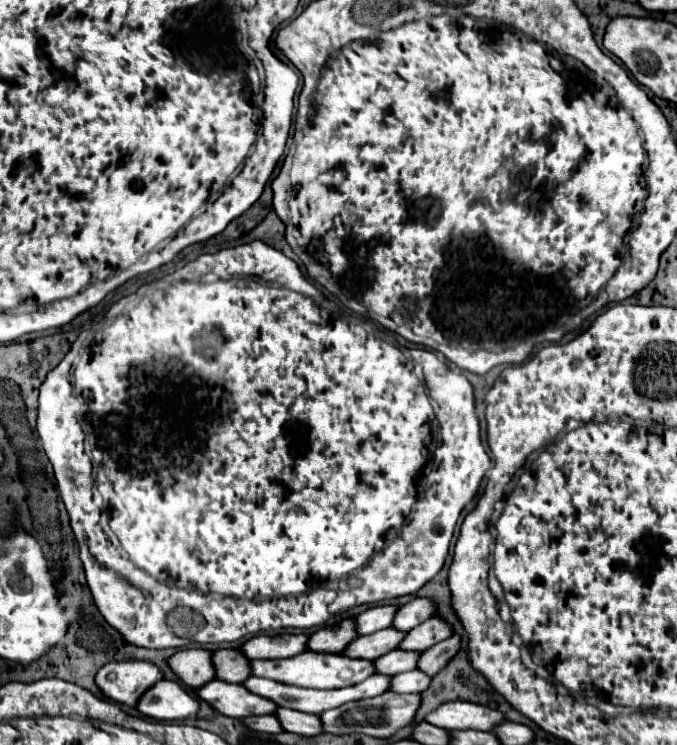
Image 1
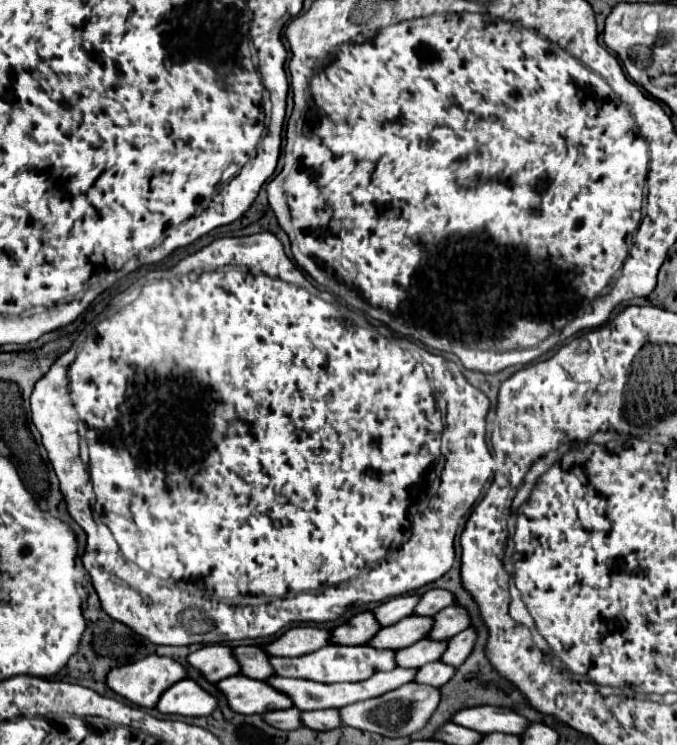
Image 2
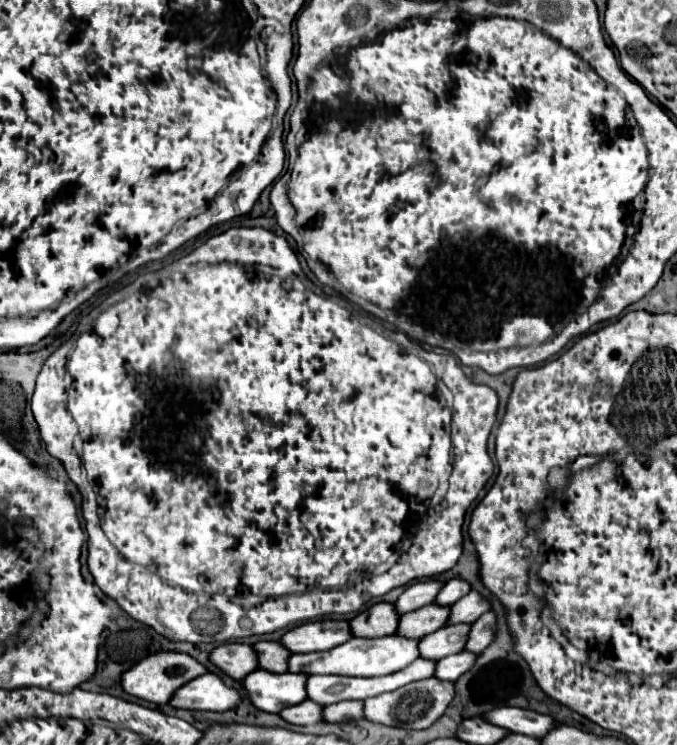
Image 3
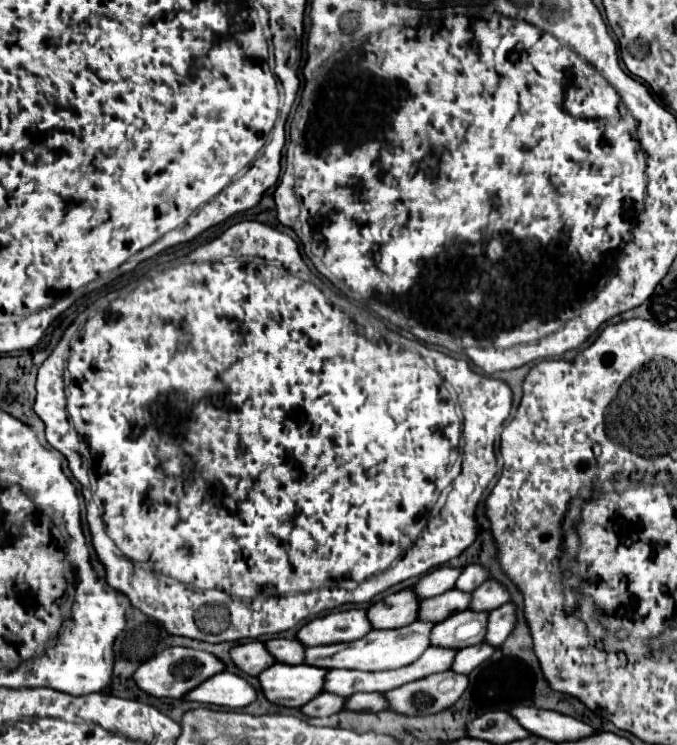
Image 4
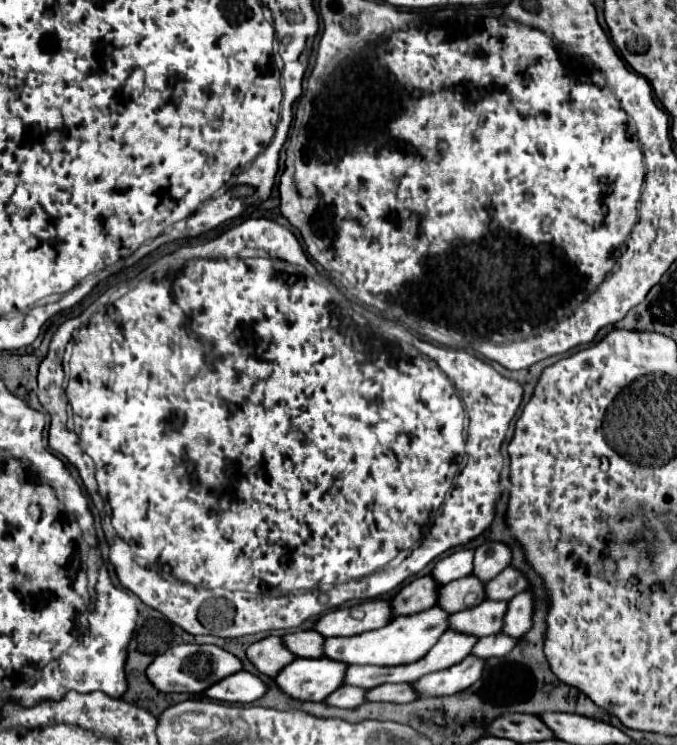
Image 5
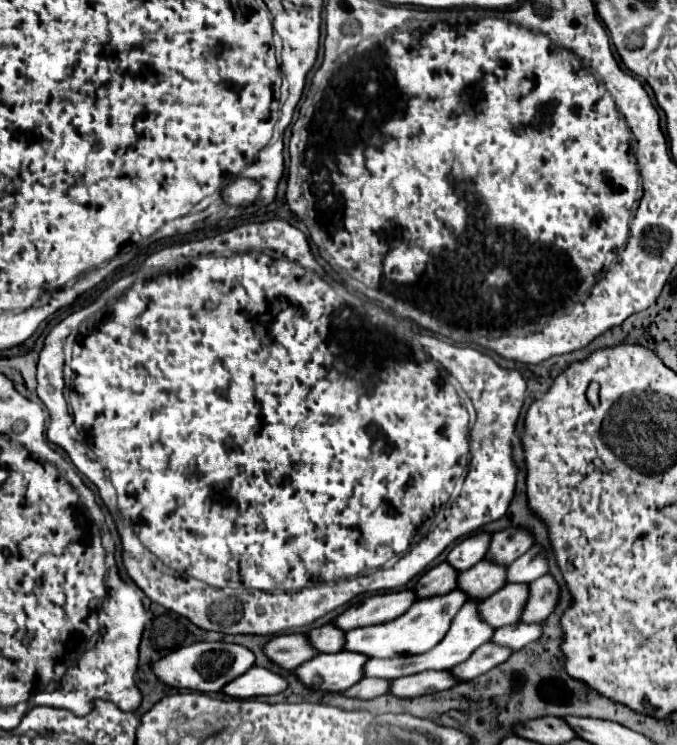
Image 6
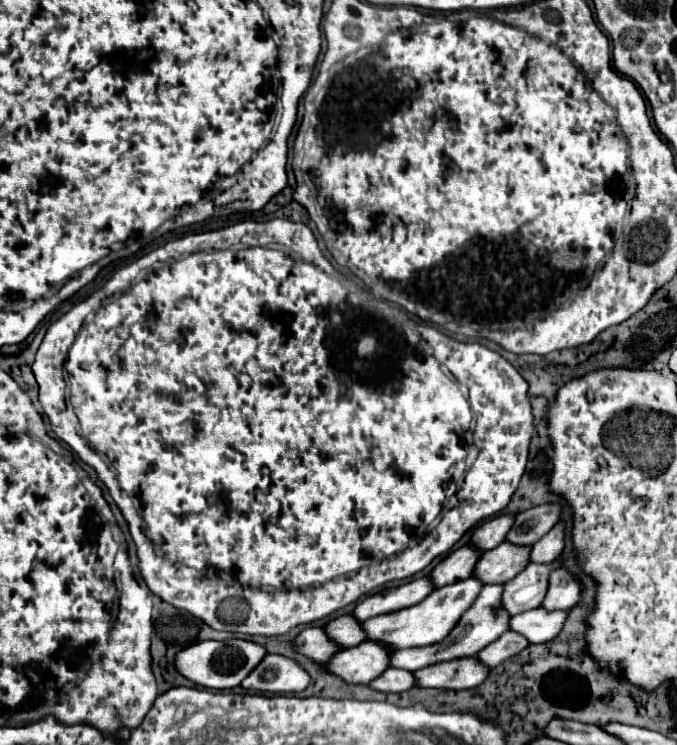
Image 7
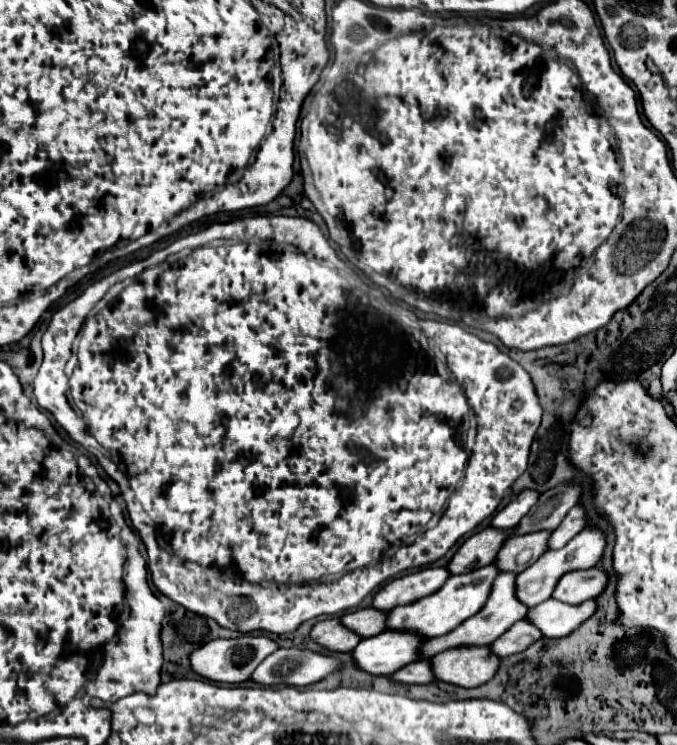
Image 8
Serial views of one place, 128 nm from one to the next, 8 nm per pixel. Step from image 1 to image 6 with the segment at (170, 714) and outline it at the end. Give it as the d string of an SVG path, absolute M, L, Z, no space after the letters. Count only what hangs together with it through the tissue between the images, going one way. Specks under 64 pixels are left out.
M252 666L246 674L224 686L224 692L234 698L254 698L280 694L288 688L288 682L278 674L262 666Z

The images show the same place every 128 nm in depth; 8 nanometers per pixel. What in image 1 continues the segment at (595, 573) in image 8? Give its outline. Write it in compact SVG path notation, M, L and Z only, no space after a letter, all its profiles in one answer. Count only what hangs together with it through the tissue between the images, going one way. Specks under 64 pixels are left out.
M456 634L448 640L438 642L436 646L422 652L422 656L418 660L418 668L424 670L426 674L434 676L436 672L440 672L444 668L444 664L448 664L448 660L452 660L452 656L456 656L456 652L460 650L460 644L462 644L462 638Z

